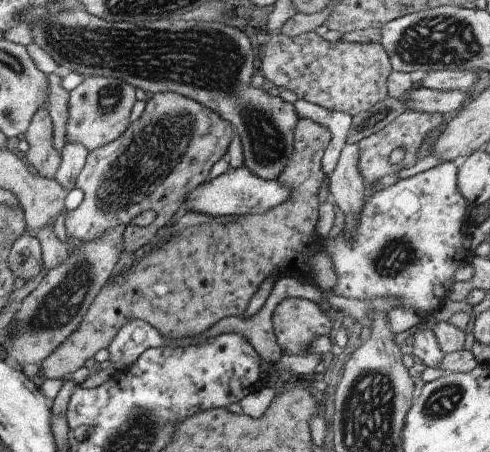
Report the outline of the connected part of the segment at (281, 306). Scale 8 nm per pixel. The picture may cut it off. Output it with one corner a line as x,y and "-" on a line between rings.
297,297
280,301
271,315
276,343
282,353
305,354
305,347
313,336
331,330
330,319
313,301

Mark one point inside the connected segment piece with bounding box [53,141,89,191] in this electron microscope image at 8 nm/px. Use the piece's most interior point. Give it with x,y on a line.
72,155

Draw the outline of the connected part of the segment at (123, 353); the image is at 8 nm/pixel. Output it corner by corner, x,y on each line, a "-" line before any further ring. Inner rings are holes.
129,321
124,324
112,338
106,348
109,352
109,362
113,370
123,370
133,364
137,357
147,348
168,345
171,338
163,338
149,323

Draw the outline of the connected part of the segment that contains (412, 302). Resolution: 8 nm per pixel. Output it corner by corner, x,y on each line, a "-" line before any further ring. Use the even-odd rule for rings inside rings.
451,161
440,163
426,171
418,172
413,176
399,179
394,184
385,186
382,190
377,191
371,197
366,200
366,203
361,209
360,215
358,216
357,226
354,227
356,232
351,236
347,237
343,232
339,236
336,236
334,240
322,240
324,251
326,255
332,260
333,268
337,275
337,282
334,286
334,294
344,296
346,298
355,298
358,300
362,299
374,299
379,297
387,296
398,296
403,300
400,305
403,308
410,308
417,315
419,312
431,312
434,309
436,311
442,304
442,298
444,294
449,290
449,287
454,283
453,273
457,270
457,267
463,262
467,261
467,257
463,257
461,252
461,238
467,237
471,228
471,217
468,216
465,223
463,222
463,213
471,207
470,203
467,203
461,198
461,195
457,192
458,187
456,186
456,170
458,163

